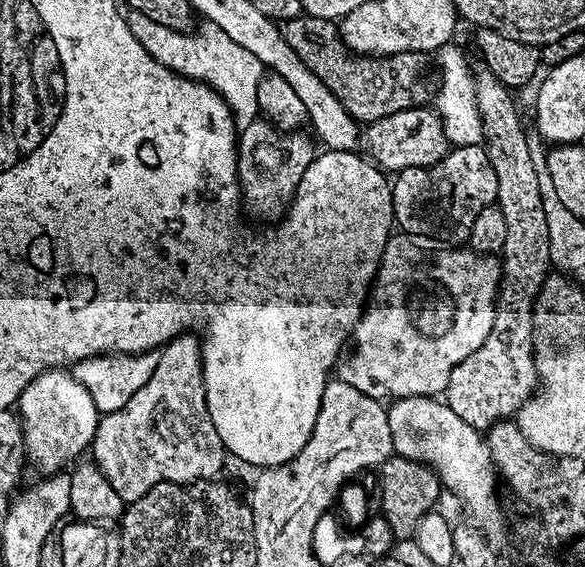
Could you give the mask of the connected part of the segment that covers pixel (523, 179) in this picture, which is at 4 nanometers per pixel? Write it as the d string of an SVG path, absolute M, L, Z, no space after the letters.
M480 71L474 79L476 106L479 109L479 120L483 123L483 141L487 149L487 157L493 166L493 174L497 174L497 194L495 204L505 218L505 242L501 249L501 279L499 292L495 301L495 317L489 330L489 338L469 358L462 360L449 374L449 382L445 393L445 402L469 426L486 430L500 420L514 417L527 397L531 395L537 384L535 375L535 359L531 357L531 311L535 305L535 296L539 287L552 271L553 263L549 250L549 231L545 224L545 211L539 194L537 178L538 169L527 146L527 138L523 134L523 126L519 122L519 112L511 101L512 93L493 73Z

